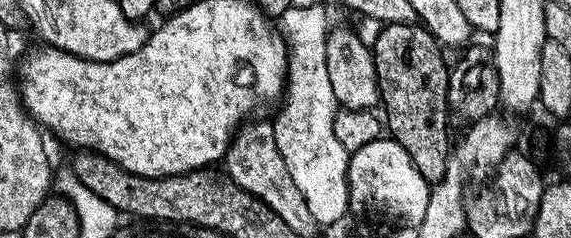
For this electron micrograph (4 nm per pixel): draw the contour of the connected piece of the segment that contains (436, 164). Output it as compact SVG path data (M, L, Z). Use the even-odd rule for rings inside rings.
M410 23L408 25L385 25L381 33L378 35L372 46L373 62L375 63L375 71L377 72L377 91L379 94L380 108L385 108L383 112L383 121L387 126L387 133L392 140L399 143L399 147L403 147L403 151L407 151L407 155L411 155L411 163L415 163L415 171L419 171L419 175L423 175L423 179L430 183L442 181L445 172L449 166L451 156L451 140L449 141L449 125L451 126L451 114L449 112L449 70L450 66L445 65L445 57L441 54L442 46L437 38L433 36L421 23Z

